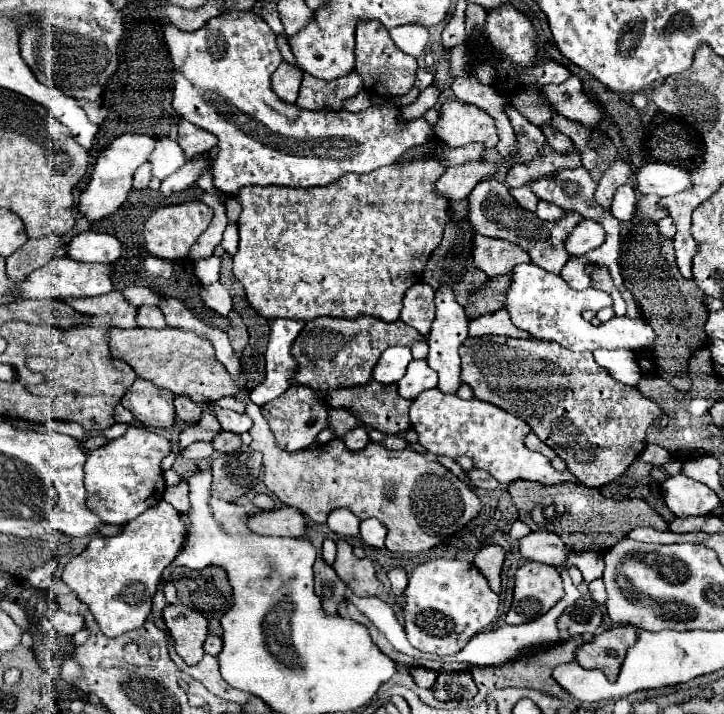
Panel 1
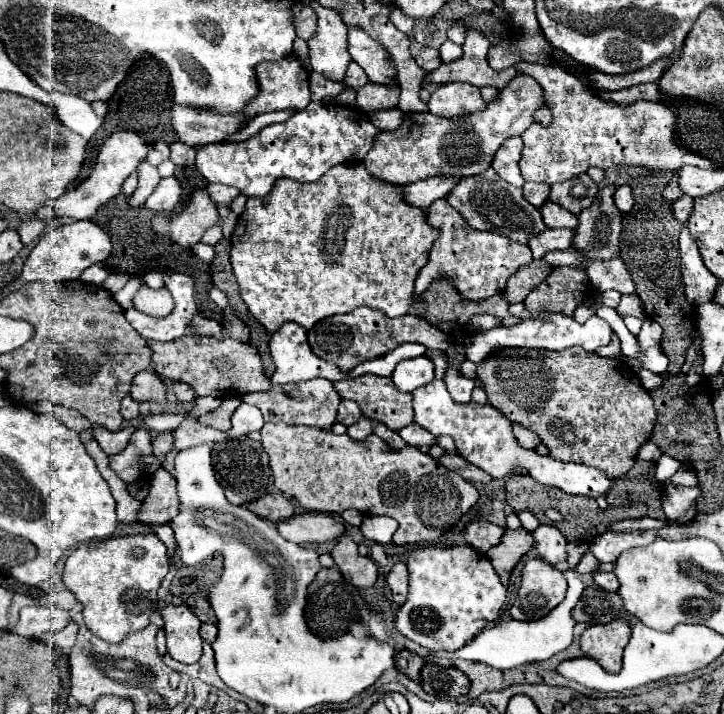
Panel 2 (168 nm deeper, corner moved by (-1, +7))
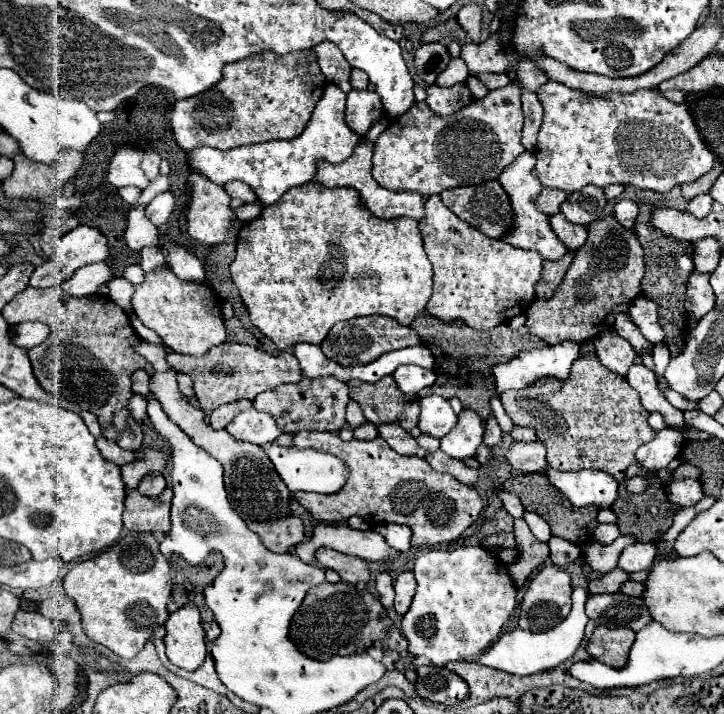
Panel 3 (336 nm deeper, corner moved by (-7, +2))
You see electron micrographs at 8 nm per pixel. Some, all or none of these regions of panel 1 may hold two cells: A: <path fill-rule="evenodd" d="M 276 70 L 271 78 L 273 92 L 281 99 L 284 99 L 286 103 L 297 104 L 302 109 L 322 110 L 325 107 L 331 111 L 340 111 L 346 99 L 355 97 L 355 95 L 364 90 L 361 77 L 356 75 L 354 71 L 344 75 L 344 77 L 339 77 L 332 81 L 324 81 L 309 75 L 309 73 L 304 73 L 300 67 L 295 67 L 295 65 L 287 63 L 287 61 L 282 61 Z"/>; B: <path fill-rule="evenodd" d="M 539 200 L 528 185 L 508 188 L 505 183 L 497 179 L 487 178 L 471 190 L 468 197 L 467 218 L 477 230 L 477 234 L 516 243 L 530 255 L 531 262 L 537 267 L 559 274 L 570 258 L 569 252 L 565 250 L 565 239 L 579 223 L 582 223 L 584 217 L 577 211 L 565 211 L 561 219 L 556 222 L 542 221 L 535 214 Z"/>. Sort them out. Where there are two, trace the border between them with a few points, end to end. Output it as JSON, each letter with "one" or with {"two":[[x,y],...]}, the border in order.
{"A":{"two":[[304,73],[294,100],[295,103]]},"B":{"two":[[510,188],[508,192],[514,199],[525,209],[534,212]]}}

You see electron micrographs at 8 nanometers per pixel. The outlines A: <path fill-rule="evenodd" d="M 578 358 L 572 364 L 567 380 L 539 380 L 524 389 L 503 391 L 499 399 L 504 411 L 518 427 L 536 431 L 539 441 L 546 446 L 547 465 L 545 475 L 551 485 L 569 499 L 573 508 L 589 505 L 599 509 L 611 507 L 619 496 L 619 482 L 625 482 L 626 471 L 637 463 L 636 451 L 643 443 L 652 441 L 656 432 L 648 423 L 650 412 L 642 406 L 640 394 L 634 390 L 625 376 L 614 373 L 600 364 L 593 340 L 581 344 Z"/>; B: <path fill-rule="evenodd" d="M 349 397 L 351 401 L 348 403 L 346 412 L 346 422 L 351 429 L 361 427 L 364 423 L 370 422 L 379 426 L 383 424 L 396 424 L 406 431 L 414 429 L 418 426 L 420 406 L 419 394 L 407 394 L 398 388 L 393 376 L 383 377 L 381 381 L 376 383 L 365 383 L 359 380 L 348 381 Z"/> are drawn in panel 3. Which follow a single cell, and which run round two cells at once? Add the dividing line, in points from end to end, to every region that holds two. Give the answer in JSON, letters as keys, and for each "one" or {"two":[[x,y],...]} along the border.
{"A":{"two":[[549,468],[559,470],[596,468],[607,472],[619,481]]},"B":{"two":[[351,400],[359,406],[367,421]]}}

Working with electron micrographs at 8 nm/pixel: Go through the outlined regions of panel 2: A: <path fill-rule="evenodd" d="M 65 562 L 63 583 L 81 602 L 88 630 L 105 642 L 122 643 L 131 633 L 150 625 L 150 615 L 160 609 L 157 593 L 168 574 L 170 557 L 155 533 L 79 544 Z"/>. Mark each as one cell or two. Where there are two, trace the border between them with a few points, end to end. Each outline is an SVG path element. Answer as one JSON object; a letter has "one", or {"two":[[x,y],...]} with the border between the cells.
{"A":"one"}

